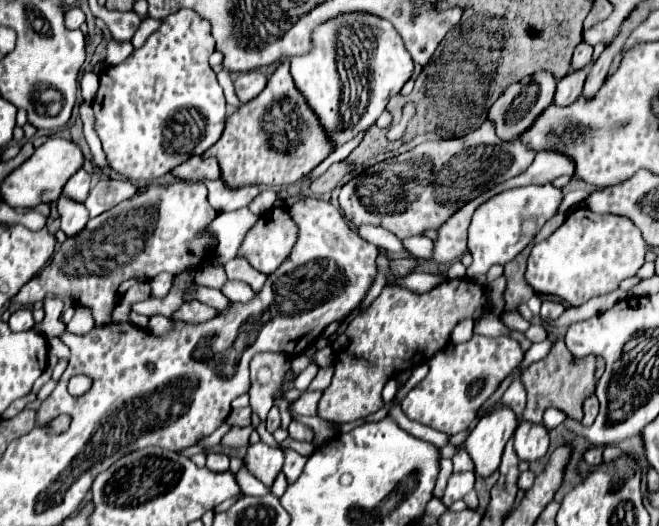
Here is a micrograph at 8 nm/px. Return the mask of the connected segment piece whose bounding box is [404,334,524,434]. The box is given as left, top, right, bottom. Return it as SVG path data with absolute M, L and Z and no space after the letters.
M474 334L472 340L458 344L454 354L438 352L434 354L434 358L430 358L428 376L406 394L406 416L434 430L458 434L472 424L478 414L478 408L488 400L488 396L498 388L498 384L522 362L522 358L524 352L516 340Z

